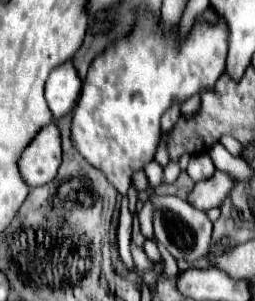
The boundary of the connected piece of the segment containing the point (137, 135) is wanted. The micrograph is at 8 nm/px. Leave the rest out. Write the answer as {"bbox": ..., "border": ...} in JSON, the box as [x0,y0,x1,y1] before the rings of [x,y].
{"bbox":[71,17,227,273],"border":[[[141,17],[141,25],[129,37],[115,41],[113,47],[91,63],[85,79],[85,95],[81,89],[71,125],[71,137],[77,151],[93,167],[101,169],[123,196],[117,243],[119,255],[131,273],[135,271],[135,265],[129,251],[133,227],[133,215],[128,207],[129,179],[155,157],[161,135],[159,121],[171,103],[183,103],[191,95],[213,87],[217,77],[225,71],[227,27],[221,19],[217,25],[195,25],[183,45],[175,43],[175,35],[177,31],[163,37],[159,23]]]}

